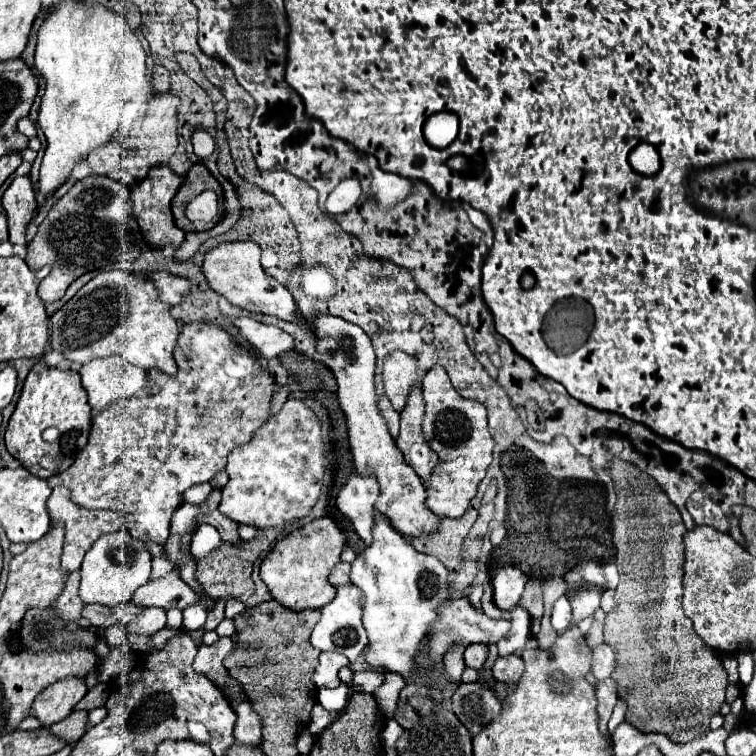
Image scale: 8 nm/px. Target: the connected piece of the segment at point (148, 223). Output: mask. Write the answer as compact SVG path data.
M155 165L145 179L141 179L133 189L131 189L131 203L133 203L133 217L137 219L139 227L145 229L145 237L153 247L165 247L173 245L179 247L183 243L185 233L175 225L173 215L171 215L171 199L175 197L177 189L181 187L183 177L179 177L175 171L169 169L169 165Z

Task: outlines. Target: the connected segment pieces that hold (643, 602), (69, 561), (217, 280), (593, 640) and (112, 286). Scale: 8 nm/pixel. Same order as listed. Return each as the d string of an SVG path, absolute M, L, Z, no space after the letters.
M623 459L611 461L609 473L611 473L611 479L615 483L615 491L617 491L617 505L615 505L611 523L613 523L613 543L617 547L617 569L619 569L619 575L621 575L621 581L617 585L617 589L615 589L615 597L619 601L619 605L611 613L607 613L607 621L605 621L605 643L611 645L615 649L615 653L617 653L617 667L615 667L611 677L619 685L619 697L623 701L627 701L627 707L629 707L625 721L629 721L641 733L663 733L663 735L667 735L675 743L689 743L695 737L699 737L699 735L709 731L709 719L713 715L717 715L719 707L725 703L725 687L727 687L729 681L727 681L727 673L725 673L725 669L721 665L721 659L715 655L715 651L707 643L703 643L701 637L697 637L691 619L685 617L683 607L681 607L681 591L683 591L683 587L681 587L683 585L681 583L683 581L683 533L685 533L685 525L683 525L683 519L681 519L677 507L669 501L669 497L663 493L663 489L657 485L657 481L651 475L639 471L635 465L631 465L631 463L623 461Z
M59 485L53 489L49 501L49 513L51 513L51 519L53 519L53 525L63 521L65 523L65 547L63 547L63 557L61 557L61 563L63 563L63 569L73 573L75 569L81 567L81 561L85 557L85 553L89 551L89 547L105 533L113 533L113 531L119 531L123 527L121 523L121 517L117 513L111 513L111 511L89 511L89 509L83 509L83 507L75 507L69 499L69 493Z
M233 241L233 243L219 243L217 247L205 253L203 261L203 275L209 281L209 287L229 299L233 305L247 309L251 313L265 313L275 315L285 321L297 321L295 317L295 301L291 293L273 277L269 277L261 263L261 247L253 241Z
M599 609L599 611L595 613L595 623L593 623L591 631L585 635L589 647L597 647L597 645L603 643L603 621L605 621L605 613Z
M113 269L99 273L77 295L51 317L51 345L77 363L119 353L141 369L159 369L167 375L177 373L173 347L179 337L179 323L169 313L171 305L159 299L155 283L147 277Z

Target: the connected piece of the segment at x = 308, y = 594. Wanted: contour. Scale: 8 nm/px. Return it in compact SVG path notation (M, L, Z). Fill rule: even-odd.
M319 517L305 523L301 529L277 541L273 551L261 563L261 579L267 583L275 601L291 611L321 609L335 597L335 587L329 583L331 569L341 561L339 555L347 543L345 533L331 517Z

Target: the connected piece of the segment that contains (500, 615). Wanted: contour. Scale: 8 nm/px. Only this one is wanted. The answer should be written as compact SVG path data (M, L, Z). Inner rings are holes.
M485 587L485 593L483 593L483 611L487 617L491 619L507 619L507 613L501 611L495 603L493 603L493 591L491 587Z

